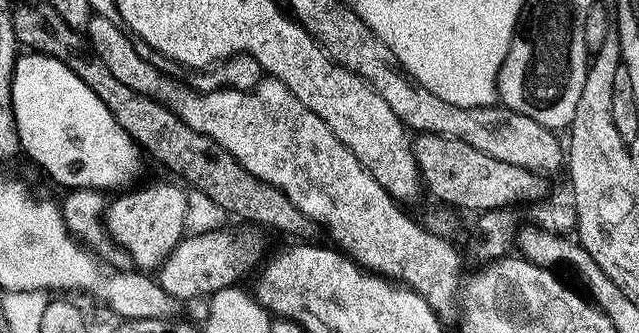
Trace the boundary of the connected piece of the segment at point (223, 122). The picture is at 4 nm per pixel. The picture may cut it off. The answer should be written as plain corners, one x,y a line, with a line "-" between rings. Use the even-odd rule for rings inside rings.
265,76
250,90
238,88
219,88
212,92
201,92
192,89
172,89
167,100
171,103
173,112
194,131
202,135
210,135
214,143
226,147
250,175
258,175
266,183
278,187
314,223
325,225
328,233
333,237
335,248
351,257
361,269
379,273
402,286
413,289
430,305
436,314
444,315
452,305
452,296
460,289
460,253
447,237
439,237
423,224
411,221
398,204
381,185
376,182
374,175
370,175
354,159
345,145
340,142
338,135
290,91
284,81
276,77

